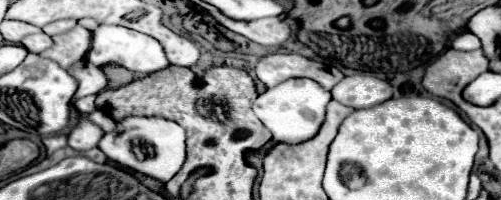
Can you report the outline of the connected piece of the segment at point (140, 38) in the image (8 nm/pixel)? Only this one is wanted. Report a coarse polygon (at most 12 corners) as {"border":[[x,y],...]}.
{"border":[[99,25],[87,61],[137,75],[169,65],[149,35]]}

